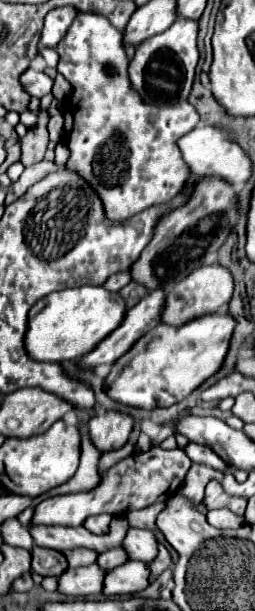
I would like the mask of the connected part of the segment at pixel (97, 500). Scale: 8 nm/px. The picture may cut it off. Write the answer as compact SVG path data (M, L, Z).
M154 446L148 452L136 452L114 464L110 470L106 470L102 474L102 482L98 488L88 492L58 494L42 500L34 510L30 526L80 526L88 516L94 514L108 512L116 516L116 514L126 514L130 510L146 508L158 502L162 496L166 496L168 500L172 494L180 490L190 464L192 464L190 458L180 448L162 450L160 446Z

